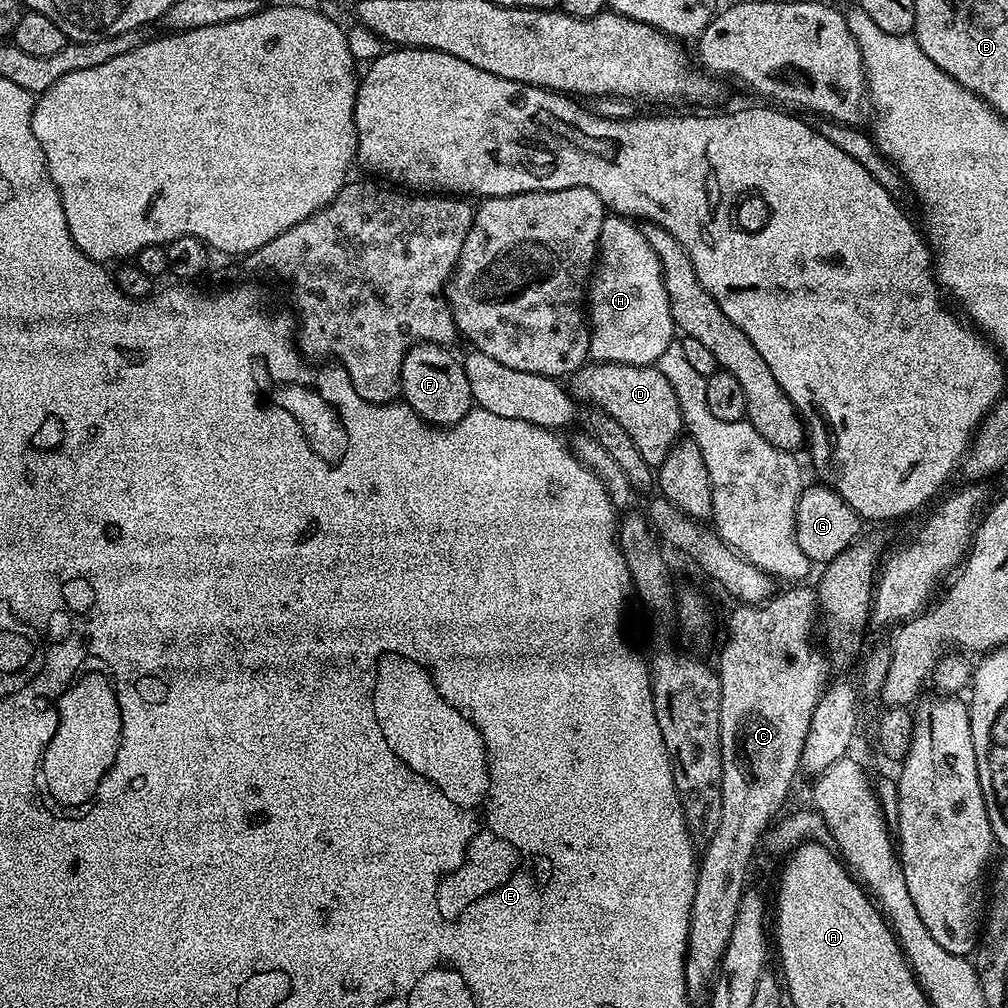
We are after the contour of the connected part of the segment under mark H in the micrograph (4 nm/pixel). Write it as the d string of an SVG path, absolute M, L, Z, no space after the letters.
M615 214L604 217L596 263L586 285L586 319L590 325L588 354L593 361L601 364L629 364L647 368L655 365L656 360L665 353L666 346L674 343L674 325L670 314L670 298L666 298L664 271L658 262L658 254L654 254L654 246L650 246L631 219Z

